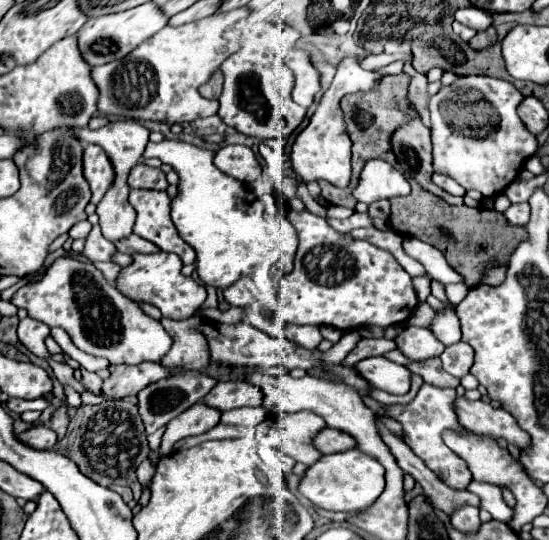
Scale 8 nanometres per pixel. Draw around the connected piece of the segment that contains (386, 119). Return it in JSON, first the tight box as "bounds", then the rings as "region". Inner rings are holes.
{"bounds":[321,76,417,208],"region":[[[395,76],[395,78],[387,78],[383,80],[375,90],[371,92],[359,92],[359,94],[347,94],[341,100],[341,108],[347,116],[347,132],[353,140],[353,180],[351,186],[345,190],[325,190],[321,188],[321,194],[325,196],[327,202],[337,204],[337,206],[347,206],[347,208],[355,208],[355,200],[353,200],[353,188],[357,186],[357,178],[365,166],[367,160],[371,158],[383,158],[391,164],[397,164],[393,150],[389,146],[389,136],[393,136],[393,132],[405,124],[407,120],[411,120],[413,116],[417,116],[417,110],[411,106],[409,98],[407,98],[407,90],[409,90],[409,76]]]}

